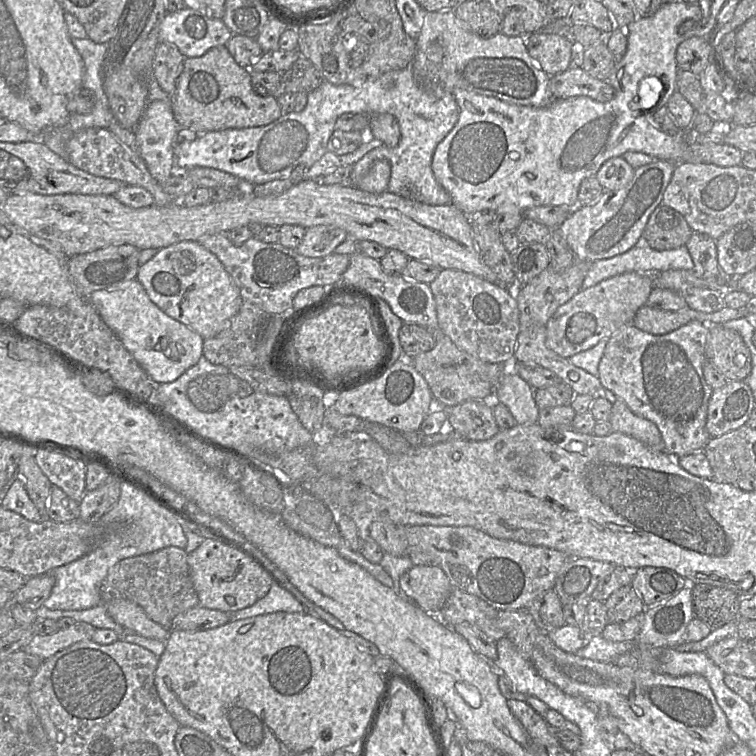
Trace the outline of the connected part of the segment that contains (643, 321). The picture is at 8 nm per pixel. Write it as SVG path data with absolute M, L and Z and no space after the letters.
M644 305L634 316L632 324L636 328L649 334L664 335L692 321L698 321L712 326L738 319L742 316L746 316L742 310L728 307L718 312L704 313L690 308L679 311L666 311Z

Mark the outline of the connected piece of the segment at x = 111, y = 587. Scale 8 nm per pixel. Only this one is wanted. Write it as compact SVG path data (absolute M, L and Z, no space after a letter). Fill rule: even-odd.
M178 547L133 556L120 560L108 572L101 585L101 601L106 603L112 598L123 598L139 605L150 619L170 631L171 624L179 614L199 606L199 598L194 589L188 565L188 553Z

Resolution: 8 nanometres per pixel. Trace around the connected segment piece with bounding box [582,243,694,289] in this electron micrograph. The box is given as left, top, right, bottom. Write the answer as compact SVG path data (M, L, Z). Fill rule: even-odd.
M639 243L623 254L590 263L582 289L626 272L658 274L669 270L694 270L693 260L685 246L658 251Z

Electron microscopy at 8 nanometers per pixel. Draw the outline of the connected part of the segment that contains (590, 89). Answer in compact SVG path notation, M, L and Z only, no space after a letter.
M578 65L550 76L549 87L556 99L587 96L599 102L607 102L615 94L614 88L606 81L587 74Z

